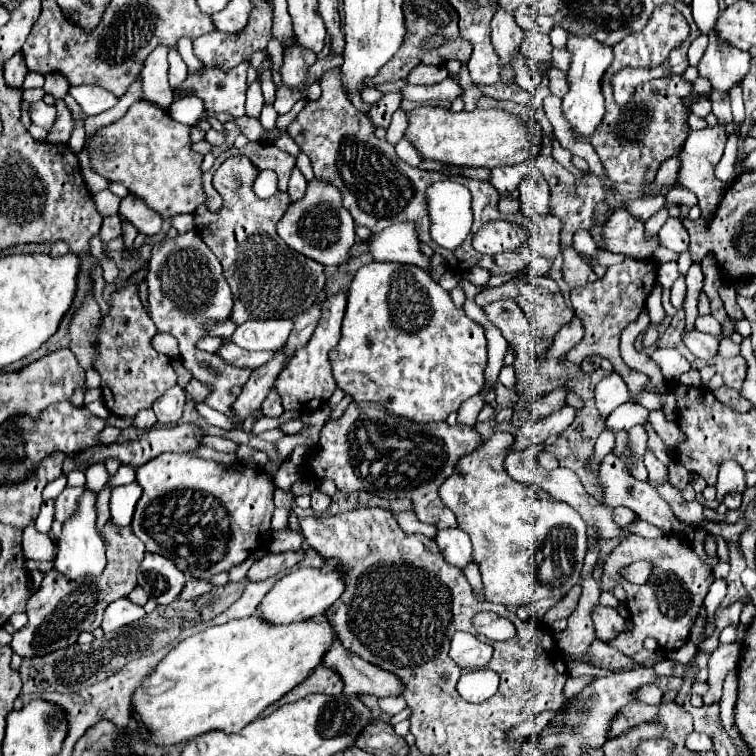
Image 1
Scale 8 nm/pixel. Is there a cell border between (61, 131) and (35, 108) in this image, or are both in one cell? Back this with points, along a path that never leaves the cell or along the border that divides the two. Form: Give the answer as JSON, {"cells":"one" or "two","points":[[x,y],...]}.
{"cells":"two","points":[[48,131],[53,127],[53,124],[55,123],[57,117],[57,109],[54,105]]}

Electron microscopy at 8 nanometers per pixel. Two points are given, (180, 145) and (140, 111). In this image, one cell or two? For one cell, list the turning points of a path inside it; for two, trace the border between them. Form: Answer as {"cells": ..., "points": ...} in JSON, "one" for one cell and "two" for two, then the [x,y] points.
{"cells":"one","points":[[177,145]]}

